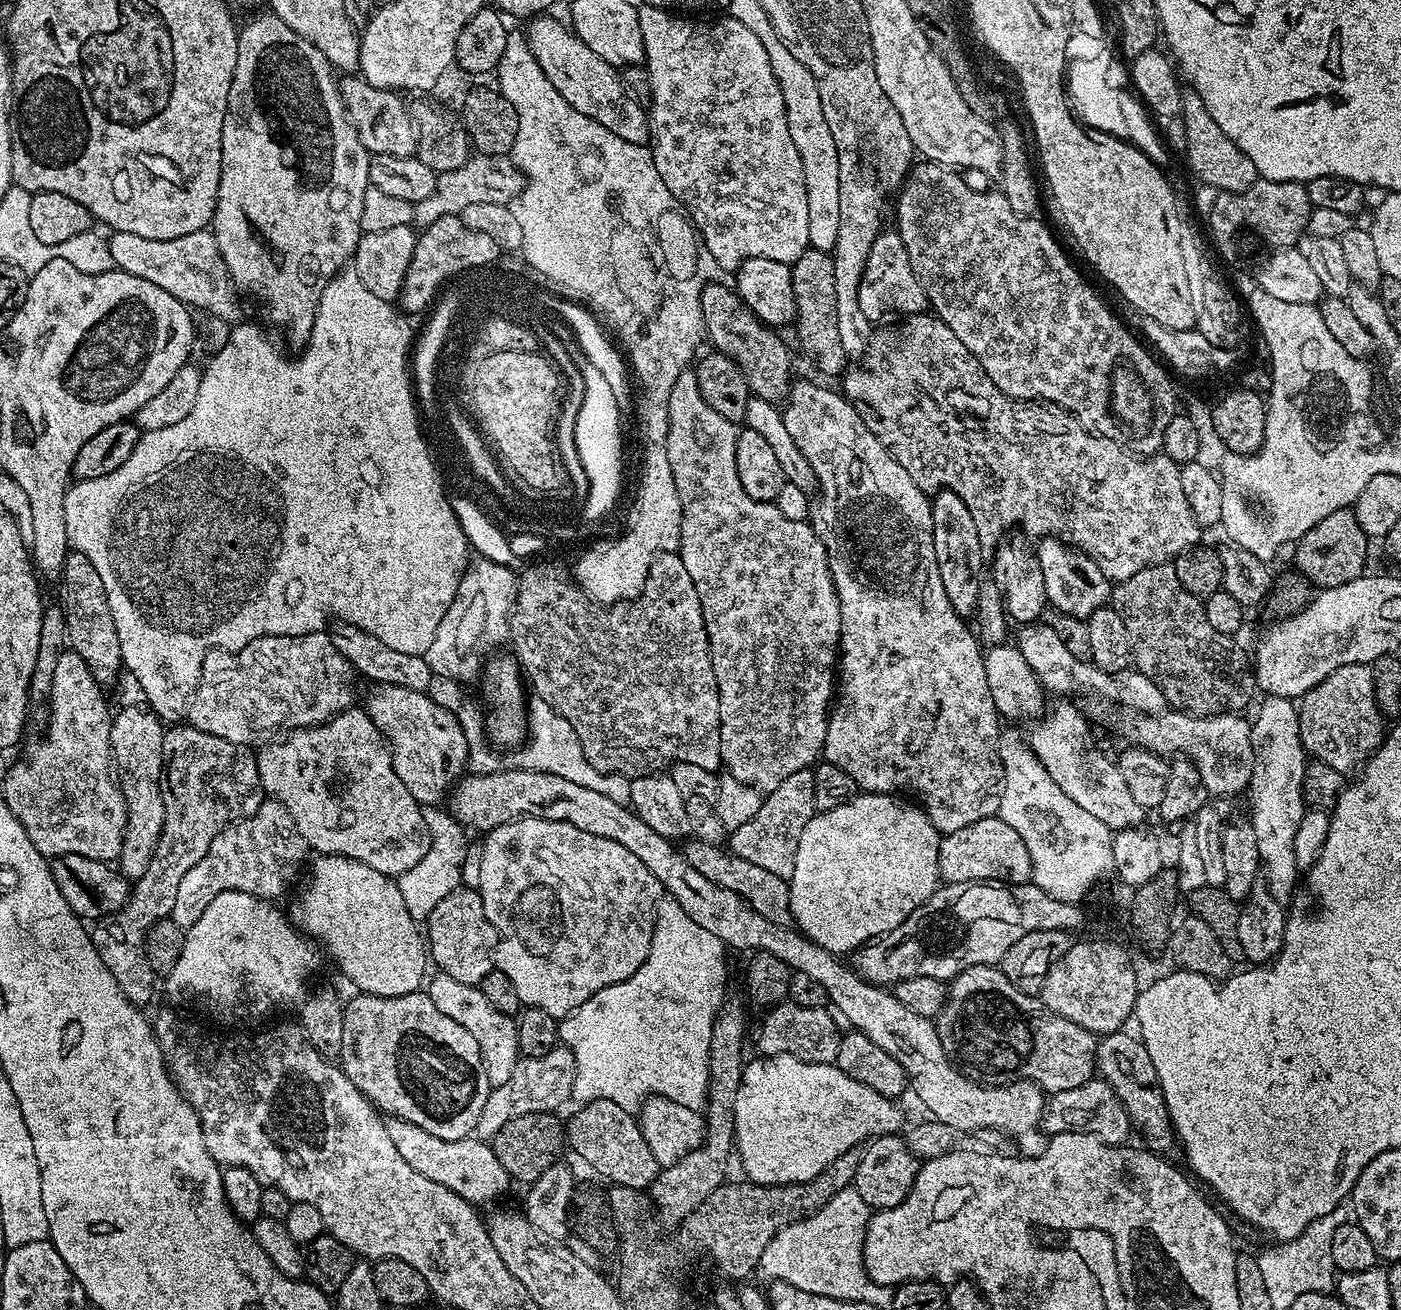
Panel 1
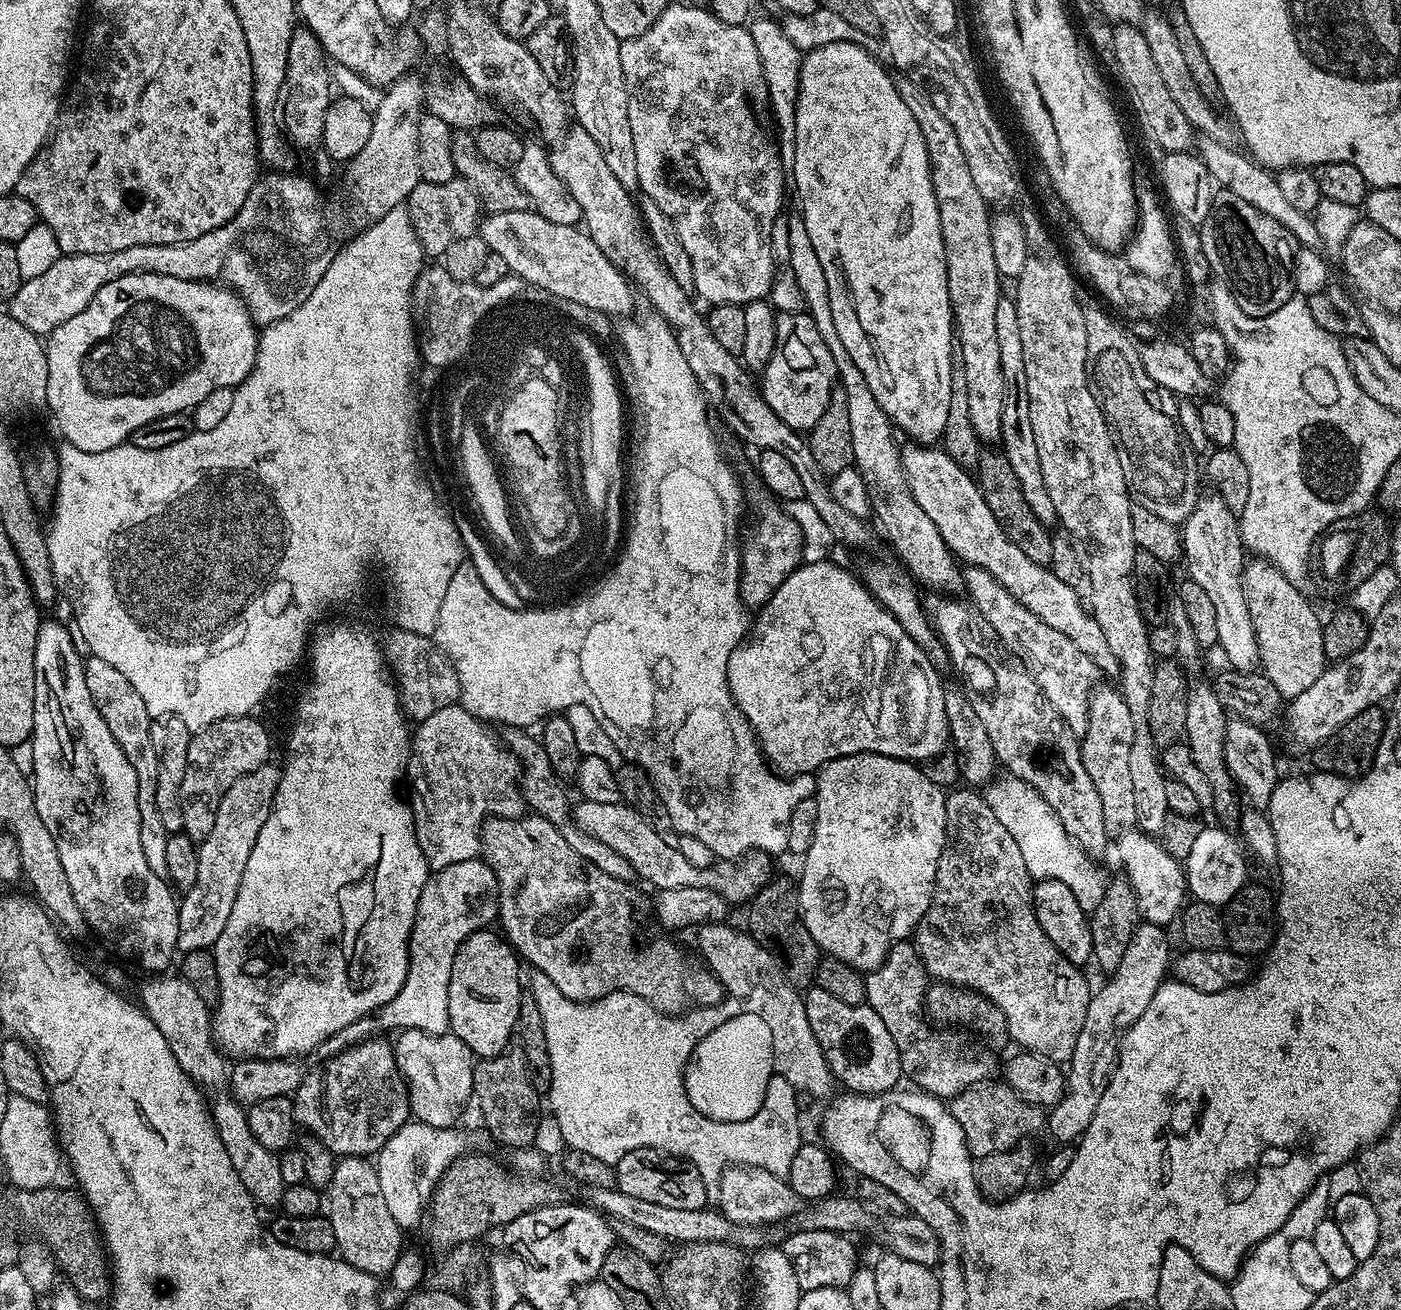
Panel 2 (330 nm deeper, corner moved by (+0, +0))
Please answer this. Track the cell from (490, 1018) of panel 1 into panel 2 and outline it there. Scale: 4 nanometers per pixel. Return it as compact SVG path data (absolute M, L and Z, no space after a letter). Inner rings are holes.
M405 1028L395 1037L394 1051L396 1053L396 1067L400 1069L403 1079L406 1081L411 1115L417 1121L429 1123L430 1126L453 1127L459 1121L456 1119L463 1114L464 1107L470 1104L473 1099L472 1069L474 1057L466 1046L466 1042L462 1042L457 1036L451 1034L431 1036L422 1030Z

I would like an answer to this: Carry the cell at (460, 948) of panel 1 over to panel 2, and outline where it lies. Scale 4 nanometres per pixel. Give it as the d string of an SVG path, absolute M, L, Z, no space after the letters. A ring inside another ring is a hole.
M481 930L470 934L466 942L458 950L454 958L454 966L450 970L450 1022L451 1035L457 1036L472 1052L473 1057L487 1058L498 1056L508 1047L516 1031L518 1022L518 1006L522 995L522 976L520 980L521 961L515 948L503 935L495 936L492 930Z

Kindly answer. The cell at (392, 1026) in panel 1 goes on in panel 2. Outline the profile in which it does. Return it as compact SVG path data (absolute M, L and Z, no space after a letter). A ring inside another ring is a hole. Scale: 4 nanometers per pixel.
M384 1038L363 1040L353 1048L323 1061L321 1072L309 1071L292 1096L294 1118L305 1133L312 1133L323 1142L336 1158L345 1156L371 1157L395 1131L410 1120L410 1101L402 1073L396 1067L393 1045Z

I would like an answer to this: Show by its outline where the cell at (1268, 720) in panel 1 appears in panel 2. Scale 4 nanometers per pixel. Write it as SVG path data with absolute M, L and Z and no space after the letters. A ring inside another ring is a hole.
M1218 494L1204 496L1192 508L1188 521L1182 524L1182 564L1188 567L1187 579L1198 582L1214 606L1214 619L1218 622L1218 648L1228 655L1228 660L1237 672L1251 673L1260 663L1258 642L1250 614L1246 610L1242 567L1246 552L1240 538L1237 513L1226 506Z

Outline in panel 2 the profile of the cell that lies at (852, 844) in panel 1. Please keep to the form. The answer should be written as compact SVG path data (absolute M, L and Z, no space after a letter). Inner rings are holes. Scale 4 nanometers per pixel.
M873 752L850 754L842 758L834 758L829 764L815 773L816 795L818 806L818 822L814 822L814 842L810 842L810 850L802 858L804 873L798 876L798 895L800 898L800 917L804 920L806 930L810 930L810 938L820 947L821 953L838 958L855 968L871 970L880 967L886 958L889 948L899 940L908 940L915 933L920 919L932 901L932 891L936 885L938 858L942 858L942 850L946 842L946 795L926 773L920 770L921 765L911 760L899 760L889 756L877 756Z

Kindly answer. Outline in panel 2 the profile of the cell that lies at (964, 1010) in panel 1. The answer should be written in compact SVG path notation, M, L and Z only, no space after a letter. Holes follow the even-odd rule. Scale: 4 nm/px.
M899 940L889 948L880 967L871 969L865 975L864 998L874 1014L886 1022L886 1030L890 1030L898 1046L901 1073L907 1079L909 1076L917 1089L930 1096L955 1098L969 1088L985 1083L989 1076L987 1070L976 1061L976 1044L967 1031L952 1026L933 1026L926 1019L924 994L929 984L929 974L920 960L915 943Z

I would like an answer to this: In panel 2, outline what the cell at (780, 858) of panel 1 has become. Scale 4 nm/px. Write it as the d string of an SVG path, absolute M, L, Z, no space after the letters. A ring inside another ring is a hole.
M581 799L580 804L573 803L570 808L570 820L575 827L593 840L602 842L602 846L610 846L614 854L624 856L630 862L633 873L641 876L648 884L653 884L656 890L678 890L679 888L709 888L722 899L735 904L751 901L773 879L773 857L759 850L748 852L735 860L720 860L710 868L690 866L686 858L674 846L662 842L662 834L654 830L654 826L638 810L623 802L611 804L602 802L595 804Z

